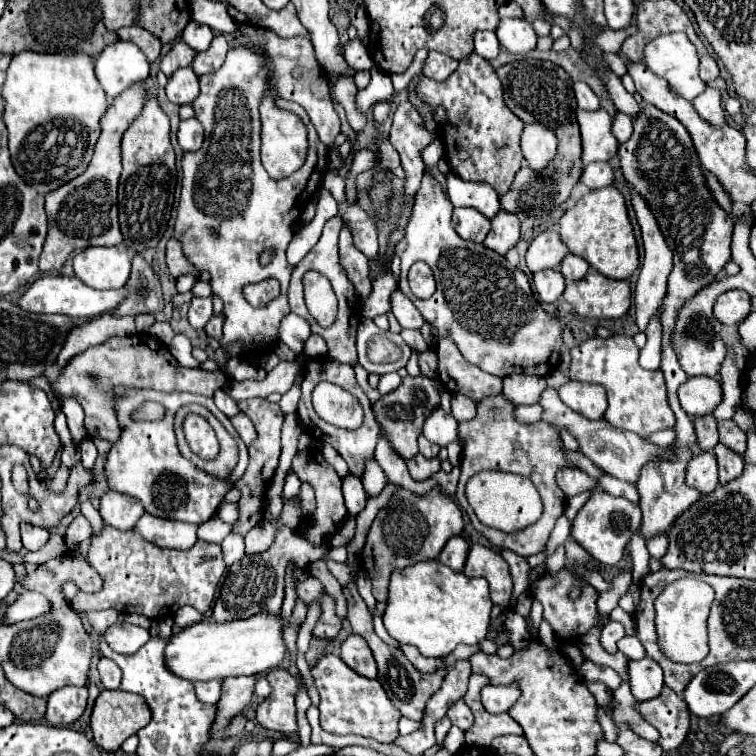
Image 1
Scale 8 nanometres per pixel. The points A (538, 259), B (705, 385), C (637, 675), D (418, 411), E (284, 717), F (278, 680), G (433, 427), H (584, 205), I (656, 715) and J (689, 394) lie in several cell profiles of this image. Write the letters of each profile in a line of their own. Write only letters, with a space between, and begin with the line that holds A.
A
B J
C
D
E F
G
H
I

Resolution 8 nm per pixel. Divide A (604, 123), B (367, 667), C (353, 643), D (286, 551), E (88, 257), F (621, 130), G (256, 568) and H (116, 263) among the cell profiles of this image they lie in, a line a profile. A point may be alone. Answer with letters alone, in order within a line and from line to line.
A
B C
D G
E H
F

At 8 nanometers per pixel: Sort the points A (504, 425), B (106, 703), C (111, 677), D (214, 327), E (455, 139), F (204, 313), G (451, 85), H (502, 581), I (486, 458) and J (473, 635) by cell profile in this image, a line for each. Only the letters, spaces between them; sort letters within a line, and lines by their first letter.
A I
B
C
D
E G
F
H
J

